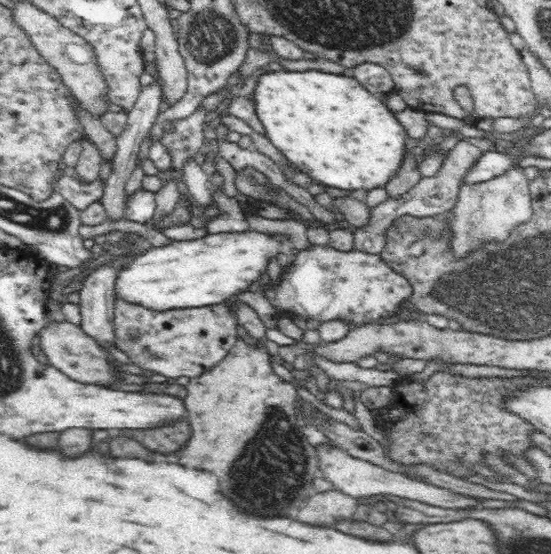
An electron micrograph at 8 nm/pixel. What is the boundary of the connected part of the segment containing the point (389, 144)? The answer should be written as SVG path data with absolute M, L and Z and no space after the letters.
M318 70L268 71L257 77L252 98L272 144L322 185L342 190L384 187L401 167L406 129L376 94L354 77Z

